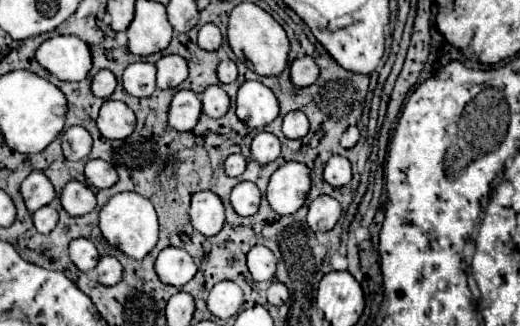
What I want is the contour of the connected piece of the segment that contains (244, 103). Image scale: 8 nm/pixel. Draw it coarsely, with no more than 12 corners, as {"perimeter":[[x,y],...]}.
{"perimeter":[[259,81],[237,93],[237,117],[263,129],[279,115],[275,93]]}

